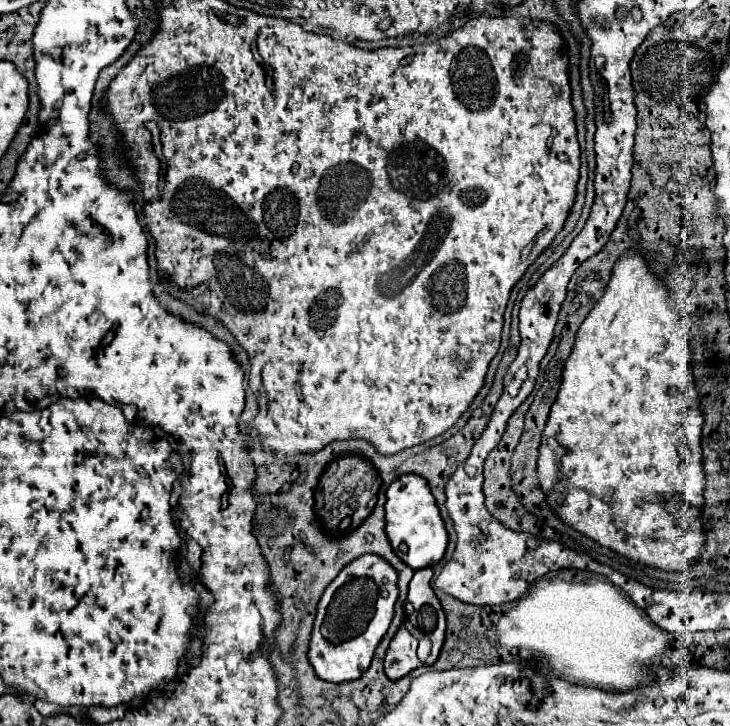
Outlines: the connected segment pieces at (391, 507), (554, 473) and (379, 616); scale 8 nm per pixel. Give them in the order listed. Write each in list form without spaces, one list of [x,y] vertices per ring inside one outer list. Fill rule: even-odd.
[[[403,474],[387,488],[385,520],[387,538],[391,540],[391,546],[401,556],[401,560],[409,564],[413,570],[435,566],[443,558],[447,548],[447,530],[431,494],[431,488],[427,480],[423,480],[423,476]]]
[[[635,252],[623,254],[619,258],[619,262],[615,264],[615,268],[613,268],[613,276],[609,280],[609,286],[607,286],[605,294],[599,298],[599,302],[589,312],[589,316],[585,318],[585,322],[581,324],[581,328],[577,332],[577,342],[573,346],[571,356],[565,362],[563,382],[561,382],[557,400],[551,406],[551,414],[549,414],[547,426],[543,430],[543,440],[545,438],[555,438],[569,452],[563,454],[557,460],[555,452],[547,446],[547,442],[541,442],[539,462],[537,462],[539,464],[537,466],[539,484],[545,490],[549,506],[553,508],[553,512],[561,520],[565,520],[575,530],[591,536],[593,540],[597,540],[605,548],[611,548],[611,550],[615,550],[615,552],[619,552],[619,554],[623,554],[623,556],[627,556],[631,560],[637,560],[637,562],[643,562],[643,564],[649,564],[649,566],[657,566],[657,568],[663,568],[663,570],[689,568],[701,556],[701,548],[703,548],[703,534],[701,534],[703,526],[699,522],[701,508],[703,508],[703,488],[705,488],[705,474],[703,474],[703,468],[701,468],[701,454],[699,454],[703,416],[699,412],[697,390],[695,390],[695,384],[693,384],[693,376],[689,372],[691,348],[689,348],[689,342],[687,342],[687,334],[685,334],[685,330],[681,326],[681,318],[673,308],[675,308],[675,304],[671,302],[669,292],[649,272],[645,260],[641,256],[637,256]]]
[[[363,554],[337,574],[319,600],[311,634],[309,660],[319,678],[347,682],[359,678],[369,668],[371,658],[393,620],[397,596],[397,570],[383,556]]]

